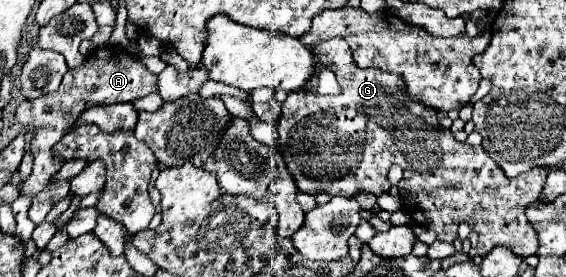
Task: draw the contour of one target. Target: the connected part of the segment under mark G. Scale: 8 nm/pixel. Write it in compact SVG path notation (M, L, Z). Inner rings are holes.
M332 38L314 46L308 46L314 58L316 72L330 68L340 84L338 96L320 96L316 92L316 76L308 80L304 88L288 94L282 104L282 118L278 122L280 148L288 164L288 170L300 192L306 194L330 194L330 196L356 196L358 192L370 192L380 196L390 190L388 170L398 164L404 176L398 184L402 202L408 212L418 212L418 226L432 228L440 242L452 244L458 236L458 226L466 222L478 232L476 252L488 254L496 246L508 246L516 256L526 260L538 250L538 234L528 222L524 210L538 200L544 188L546 168L532 168L516 178L506 178L504 172L480 146L468 146L456 142L452 132L438 124L438 112L424 108L416 100L408 100L404 80L384 70L362 70L352 58L352 50L346 40ZM332 104L348 104L350 118L368 118L368 130L364 132L364 148L356 156L356 164L344 164L344 148L332 148L328 140L320 140L316 132L316 116Z

